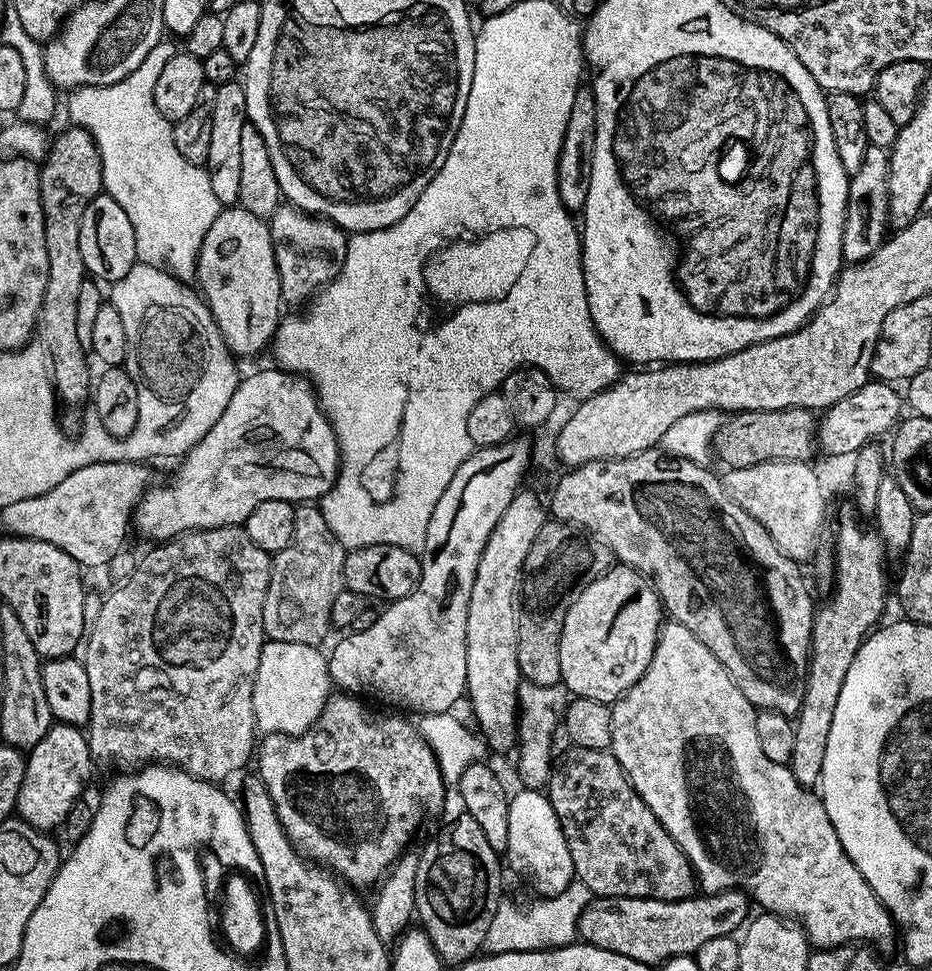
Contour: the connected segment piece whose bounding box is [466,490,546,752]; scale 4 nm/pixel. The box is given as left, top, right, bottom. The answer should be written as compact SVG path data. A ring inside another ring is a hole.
M521 490L506 506L498 526L486 538L486 550L478 558L478 574L474 574L474 590L470 590L470 610L466 610L466 700L472 703L476 720L480 723L479 735L483 743L496 752L508 752L517 747L517 725L519 706L519 686L522 681L518 666L518 618L520 617L520 598L524 583L524 563L538 530L546 523L546 504L532 492Z

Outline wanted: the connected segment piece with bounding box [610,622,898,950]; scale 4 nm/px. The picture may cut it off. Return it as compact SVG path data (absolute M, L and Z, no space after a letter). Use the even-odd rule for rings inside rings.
M668 622L661 627L660 637L654 650L654 658L650 658L650 666L646 666L639 682L626 695L621 696L615 704L611 705L611 710L612 746L610 751L622 766L622 770L628 776L628 781L632 783L634 790L642 798L642 802L646 802L646 806L650 806L654 818L658 818L658 822L662 822L666 834L670 834L670 838L674 838L676 845L686 854L694 873L695 883L701 893L711 894L721 890L739 889L741 892L747 893L755 903L757 900L764 907L761 909L765 913L787 918L803 928L809 945L820 950L848 946L853 942L859 942L864 946L877 944L880 948L888 948L895 936L897 939L898 928L892 915L884 903L880 901L878 894L874 894L870 882L866 882L866 878L862 878L858 866L850 859L848 852L842 850L842 842L838 842L834 822L830 822L830 814L826 814L823 800L815 791L809 790L795 780L789 765L770 762L770 759L762 754L761 743L758 742L758 726L756 725L757 709L752 707L746 694L742 694L742 690L738 690L734 678L730 678L730 674L724 669L722 662L718 662L718 658L714 658L714 654L710 654L710 650L706 650L706 646L702 646L702 642L698 642L698 638L694 634L690 634L690 630L686 630L686 626Z

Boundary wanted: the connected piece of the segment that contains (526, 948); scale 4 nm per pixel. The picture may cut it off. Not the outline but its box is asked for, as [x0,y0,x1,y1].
[483,882,594,954]

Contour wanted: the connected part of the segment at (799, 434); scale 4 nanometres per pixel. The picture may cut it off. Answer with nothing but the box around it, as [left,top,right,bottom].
[712,408,817,469]

